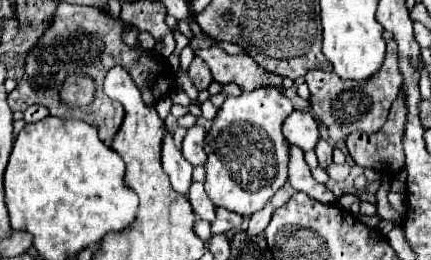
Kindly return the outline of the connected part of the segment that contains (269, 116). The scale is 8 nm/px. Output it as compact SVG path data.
M255 89L251 93L225 99L205 137L205 153L209 157L205 165L205 191L217 207L243 217L257 213L261 205L265 205L265 201L269 201L273 193L287 183L289 145L297 145L303 151L315 149L319 123L309 111L291 111L291 101L275 89Z

